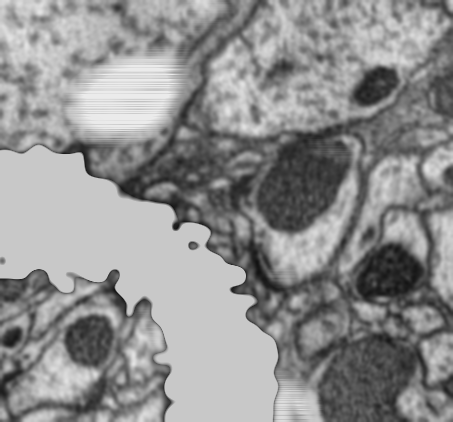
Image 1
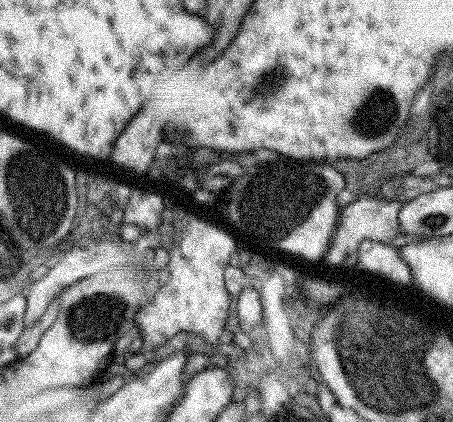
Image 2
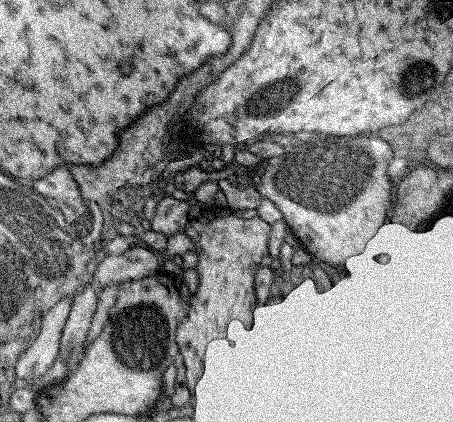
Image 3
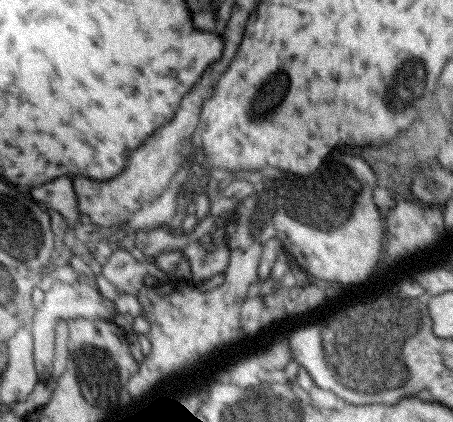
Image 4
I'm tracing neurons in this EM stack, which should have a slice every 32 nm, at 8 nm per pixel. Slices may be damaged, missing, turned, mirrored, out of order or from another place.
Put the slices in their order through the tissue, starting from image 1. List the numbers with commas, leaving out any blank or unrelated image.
1, 2, 4, 3

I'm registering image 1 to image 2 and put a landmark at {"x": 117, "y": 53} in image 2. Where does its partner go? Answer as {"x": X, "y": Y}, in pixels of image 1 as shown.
{"x": 130, "y": 37}

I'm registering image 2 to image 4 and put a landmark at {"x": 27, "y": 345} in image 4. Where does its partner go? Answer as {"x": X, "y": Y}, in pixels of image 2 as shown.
{"x": 19, "y": 308}

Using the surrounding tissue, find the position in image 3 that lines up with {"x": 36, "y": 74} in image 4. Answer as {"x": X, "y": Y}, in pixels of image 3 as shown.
{"x": 45, "y": 62}

